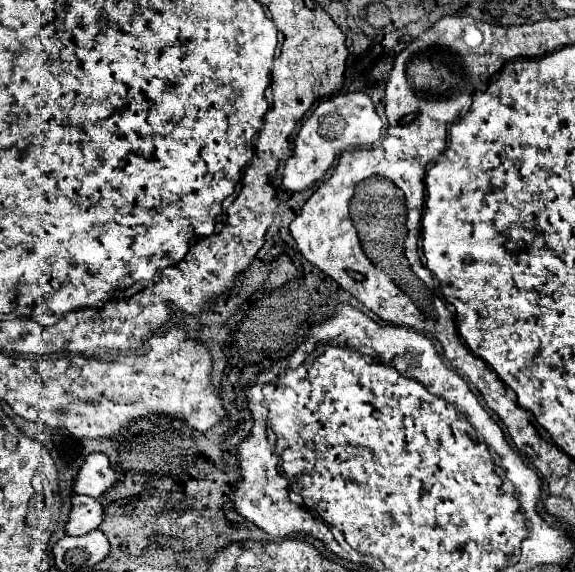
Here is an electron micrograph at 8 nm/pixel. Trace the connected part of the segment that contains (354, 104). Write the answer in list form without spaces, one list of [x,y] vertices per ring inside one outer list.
[[[351,92],[321,100],[313,114],[303,122],[295,138],[295,154],[287,160],[283,172],[283,186],[289,190],[305,190],[317,182],[333,164],[339,150],[351,150],[355,146],[375,144],[381,138],[383,122],[375,112],[373,100],[363,92]]]

